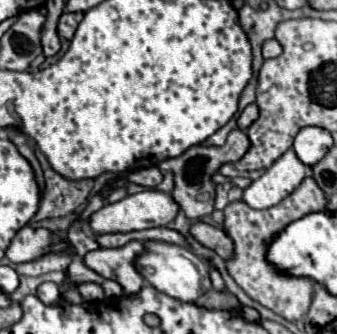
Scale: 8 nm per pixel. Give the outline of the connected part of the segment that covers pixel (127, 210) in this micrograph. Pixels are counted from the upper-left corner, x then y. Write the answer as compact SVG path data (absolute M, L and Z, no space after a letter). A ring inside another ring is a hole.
M143 190L139 194L129 194L123 200L115 204L107 204L101 210L97 210L89 218L89 228L93 234L107 234L107 232L131 232L131 230L145 230L155 226L167 226L175 220L179 212L177 202L173 202L173 196L161 190Z

